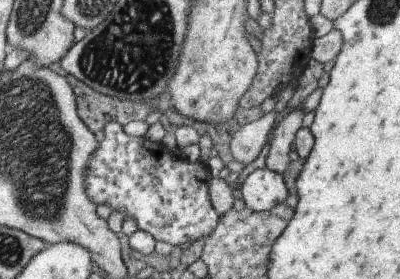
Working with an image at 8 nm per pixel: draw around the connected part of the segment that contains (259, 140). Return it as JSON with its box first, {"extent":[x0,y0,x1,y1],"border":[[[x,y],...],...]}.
{"extent":[224,110,276,165],"border":[[[276,110],[269,111],[236,130],[231,138],[224,138],[228,144],[225,148],[232,156],[232,160],[246,165],[260,154],[262,146],[268,142],[272,126],[275,126],[276,114]]]}

